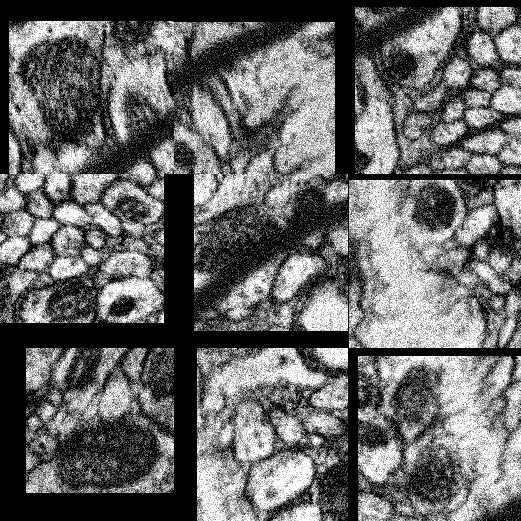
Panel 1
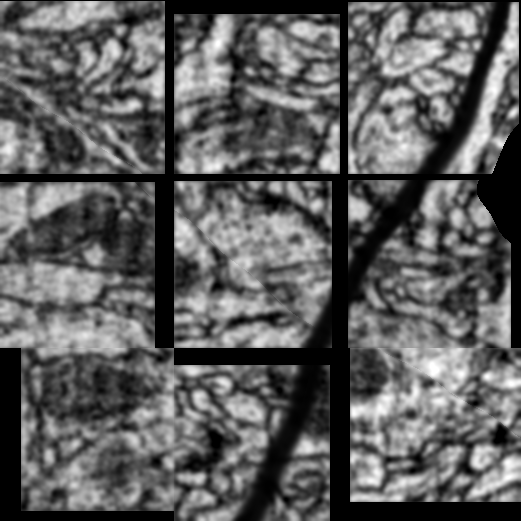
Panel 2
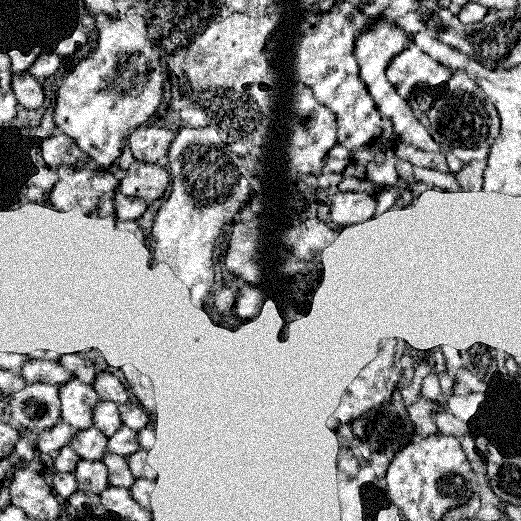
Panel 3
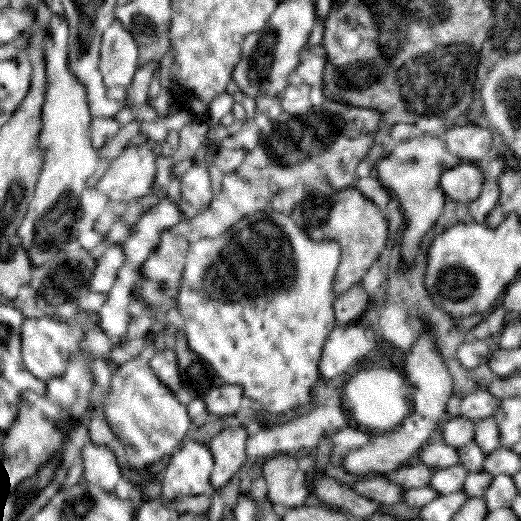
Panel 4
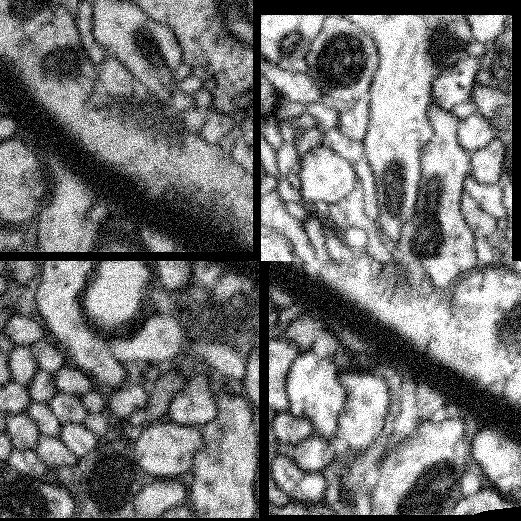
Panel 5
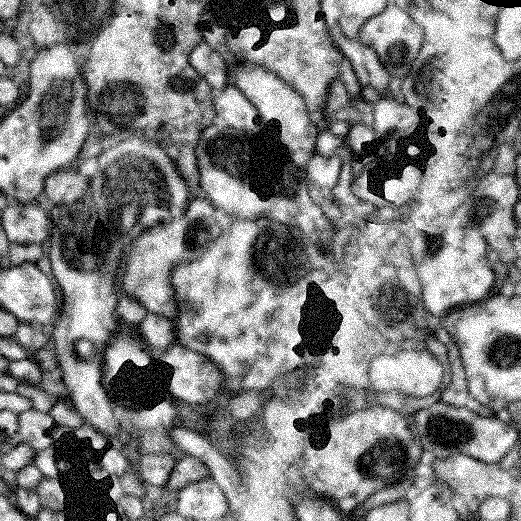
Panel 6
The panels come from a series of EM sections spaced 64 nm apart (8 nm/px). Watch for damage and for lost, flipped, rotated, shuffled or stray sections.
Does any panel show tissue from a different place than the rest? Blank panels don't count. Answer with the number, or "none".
2

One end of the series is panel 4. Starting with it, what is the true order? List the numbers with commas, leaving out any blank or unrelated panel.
4, 1, 5, 3, 6

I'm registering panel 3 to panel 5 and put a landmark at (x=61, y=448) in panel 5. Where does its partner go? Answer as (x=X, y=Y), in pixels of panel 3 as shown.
(x=124, y=496)

